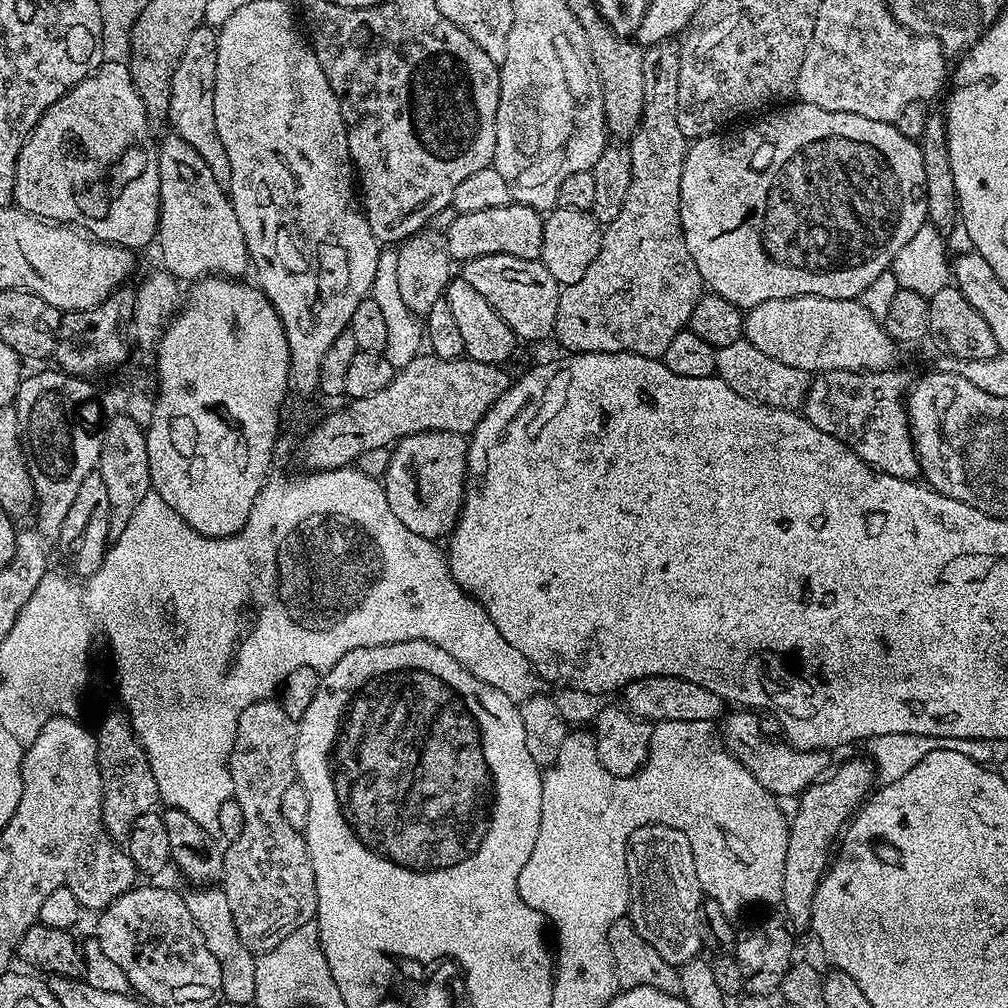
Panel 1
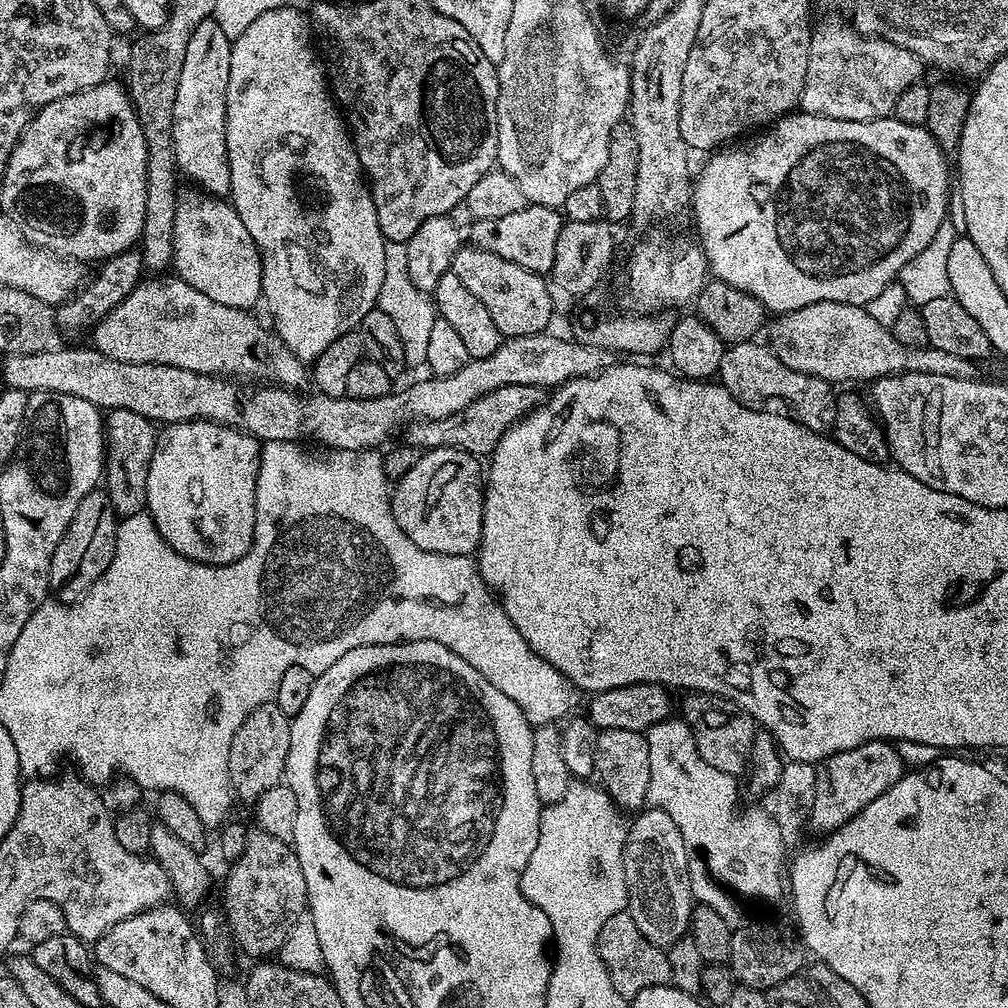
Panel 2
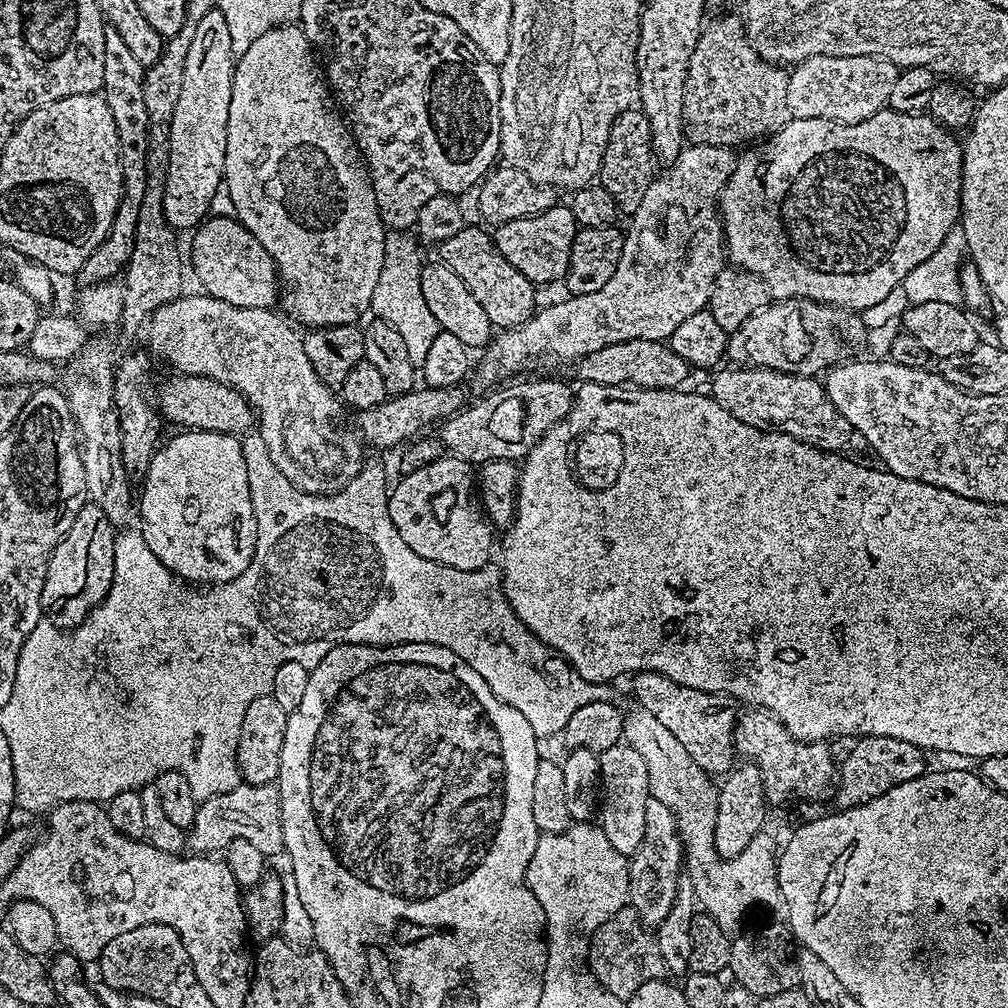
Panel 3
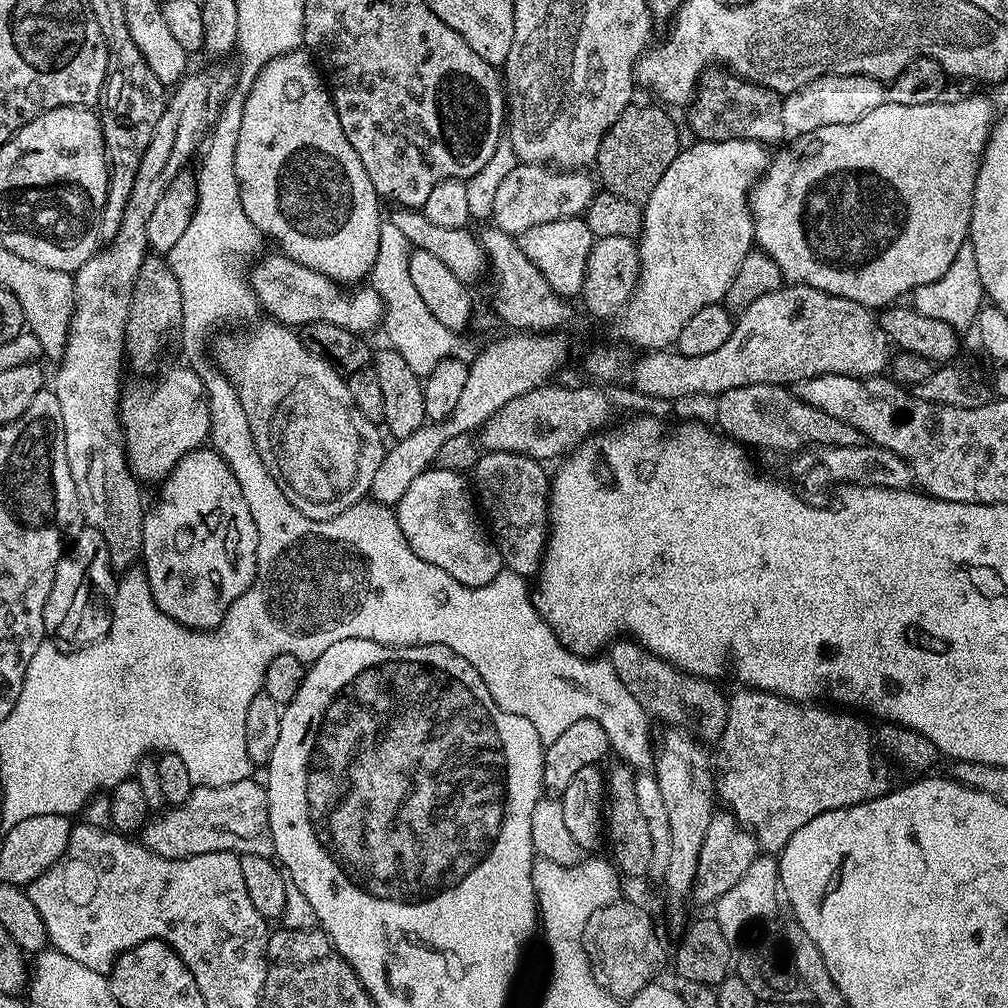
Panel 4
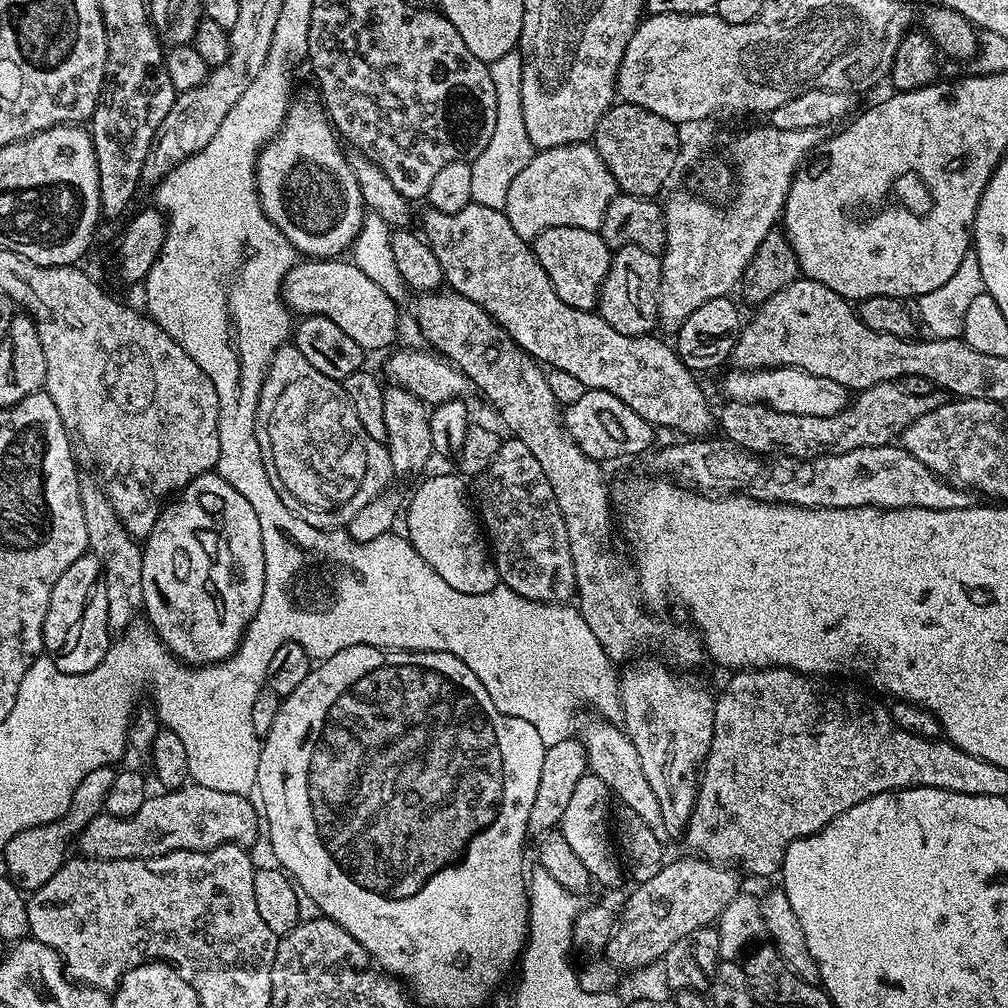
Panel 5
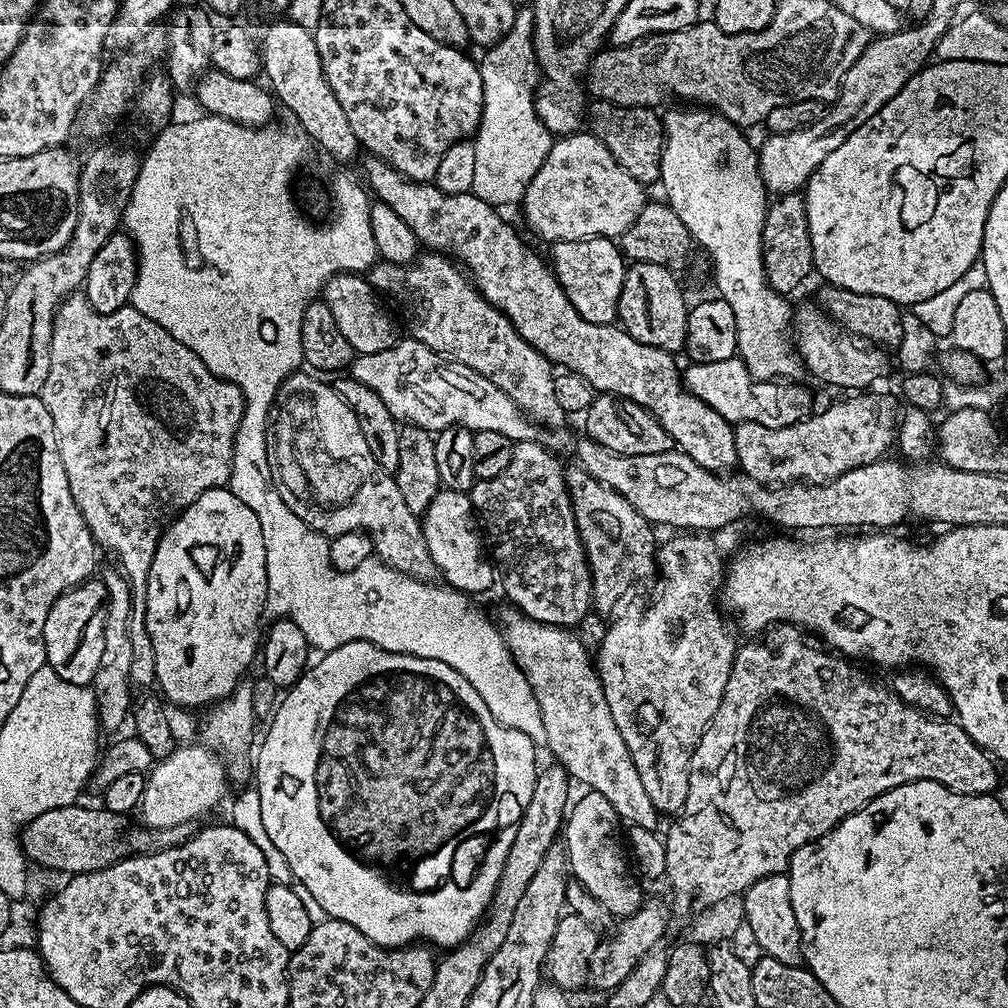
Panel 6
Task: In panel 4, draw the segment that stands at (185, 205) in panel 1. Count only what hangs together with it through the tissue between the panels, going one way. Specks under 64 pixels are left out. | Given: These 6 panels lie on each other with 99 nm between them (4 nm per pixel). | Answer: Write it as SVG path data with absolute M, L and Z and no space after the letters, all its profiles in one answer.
M275 254L257 259L250 268L252 292L256 295L256 303L264 308L269 317L278 324L303 326L315 320L334 322L334 326L342 326L342 330L350 330L361 334L369 334L381 327L384 318L384 303L379 294L371 286L356 286L349 291L331 280L326 274L318 274L318 270L310 270L310 266L302 266L283 254Z

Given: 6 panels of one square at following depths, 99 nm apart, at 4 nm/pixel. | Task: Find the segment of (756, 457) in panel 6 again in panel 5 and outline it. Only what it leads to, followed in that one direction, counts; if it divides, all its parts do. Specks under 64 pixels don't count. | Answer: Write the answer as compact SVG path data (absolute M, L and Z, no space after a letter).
M891 380L865 388L860 396L851 401L847 408L830 418L810 418L802 414L782 414L765 404L747 404L733 400L725 403L725 408L718 412L718 428L729 440L746 452L755 452L765 458L794 456L807 458L823 456L834 452L858 450L870 446L886 446L897 438L903 437L906 429L922 414L938 410L946 403L943 391L934 390L930 394L906 394L903 383Z

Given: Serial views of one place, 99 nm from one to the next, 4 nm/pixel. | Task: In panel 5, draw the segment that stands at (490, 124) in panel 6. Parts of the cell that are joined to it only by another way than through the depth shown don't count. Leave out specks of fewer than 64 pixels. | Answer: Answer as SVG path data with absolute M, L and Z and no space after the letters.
M519 51L504 54L489 65L495 92L495 124L489 145L471 161L470 192L473 203L503 211L507 191L514 177L526 166L534 154L529 135L526 134L522 113L522 62Z

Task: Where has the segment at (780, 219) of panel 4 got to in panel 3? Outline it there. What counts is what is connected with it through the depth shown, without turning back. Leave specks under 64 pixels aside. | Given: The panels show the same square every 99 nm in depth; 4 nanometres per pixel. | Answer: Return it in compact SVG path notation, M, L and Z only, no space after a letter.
M885 110L874 114L870 118L866 118L861 124L839 124L838 122L830 122L822 118L802 118L791 119L786 126L782 126L782 130L778 130L775 134L767 137L763 142L757 143L755 146L749 147L748 152L743 157L737 159L736 167L732 169L732 176L728 180L728 185L724 187L724 191L718 201L718 207L724 225L724 238L726 241L726 256L729 261L737 269L743 270L751 275L754 275L763 280L770 289L770 296L773 301L781 300L815 300L817 304L831 304L837 308L845 310L863 310L870 307L876 302L880 302L886 294L893 288L903 285L906 274L910 274L910 270L914 270L914 266L919 266L922 262L926 262L926 258L930 258L930 254L934 254L934 250L938 250L938 246L942 243L942 238L946 238L946 234L950 234L952 228L957 227L960 219L960 191L962 190L962 182L964 181L964 149L961 141L953 133L938 121L931 118L928 114L912 115L910 113L898 113L891 110Z

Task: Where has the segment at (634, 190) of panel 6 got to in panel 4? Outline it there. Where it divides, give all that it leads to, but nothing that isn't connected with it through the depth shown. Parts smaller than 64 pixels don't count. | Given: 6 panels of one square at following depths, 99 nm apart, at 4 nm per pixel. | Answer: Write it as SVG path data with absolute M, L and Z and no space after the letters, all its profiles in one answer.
M521 164L510 170L495 191L491 223L503 232L519 237L530 226L542 226L542 222L558 222L571 216L583 217L584 211L596 196L598 184L584 170L561 170L547 164Z

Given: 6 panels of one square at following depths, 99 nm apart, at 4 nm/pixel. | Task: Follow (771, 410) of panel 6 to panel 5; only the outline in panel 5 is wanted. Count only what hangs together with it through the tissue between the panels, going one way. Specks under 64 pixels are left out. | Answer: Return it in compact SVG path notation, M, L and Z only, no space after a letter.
M756 368L753 372L732 370L724 380L724 392L729 401L765 404L782 414L802 414L810 418L830 418L830 414L838 414L850 403L849 389L844 388L842 382L818 378L818 374L797 368Z

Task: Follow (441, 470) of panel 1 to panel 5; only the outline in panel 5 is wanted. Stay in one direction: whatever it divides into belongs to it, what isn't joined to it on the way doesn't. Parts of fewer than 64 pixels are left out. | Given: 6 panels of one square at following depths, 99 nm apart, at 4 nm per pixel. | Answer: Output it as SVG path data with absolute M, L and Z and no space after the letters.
M432 476L417 486L412 501L406 504L406 535L414 550L418 550L425 562L438 570L439 576L449 586L454 586L454 590L462 594L486 594L498 587L496 562L490 558L490 548L482 535L477 513L473 505L472 508L468 505L465 481L456 476Z

